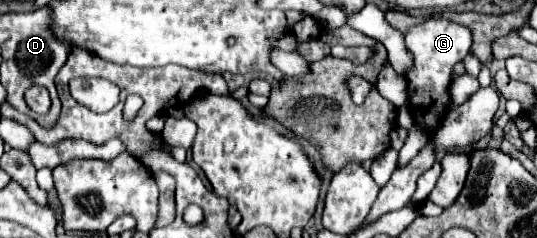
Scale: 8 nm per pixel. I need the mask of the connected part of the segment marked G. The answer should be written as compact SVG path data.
M430 18L406 34L406 46L414 54L414 68L406 72L408 80L408 92L410 92L410 104L414 120L426 128L436 128L446 112L446 106L450 102L448 98L448 86L452 80L452 66L460 62L472 44L472 34L466 30L466 26L460 26L456 22L444 20L444 18Z

